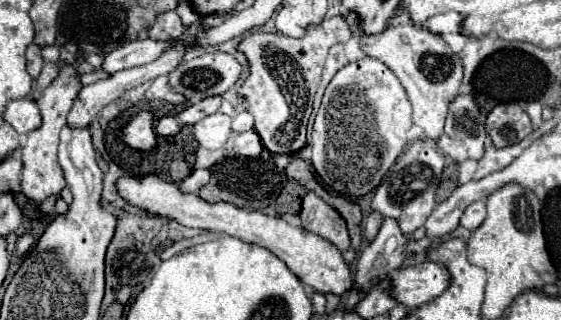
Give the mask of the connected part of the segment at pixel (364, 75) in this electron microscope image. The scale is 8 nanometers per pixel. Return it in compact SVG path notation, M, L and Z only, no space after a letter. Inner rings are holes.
M363 57L337 71L325 89L311 131L311 163L323 183L339 195L363 197L381 183L403 153L411 125L411 103L399 79L385 63Z

